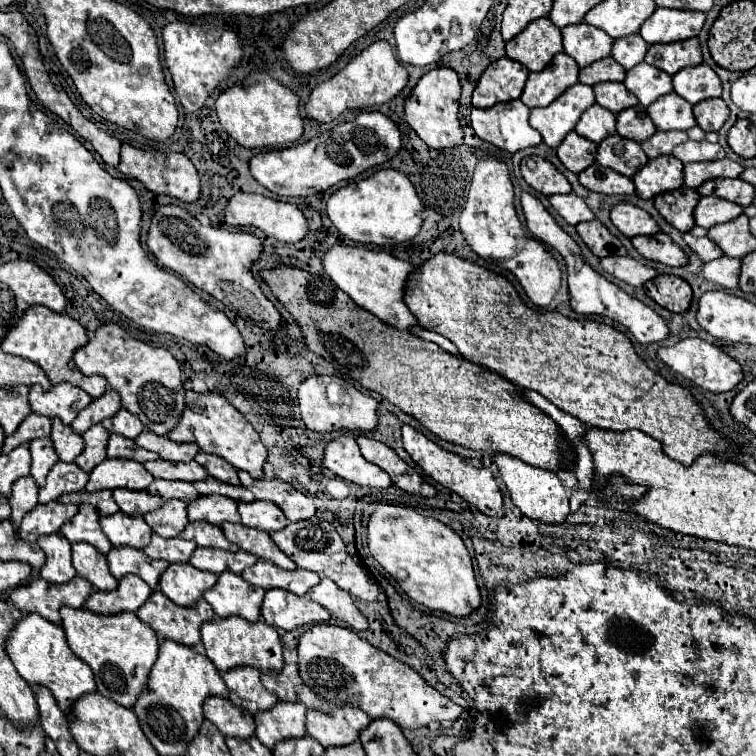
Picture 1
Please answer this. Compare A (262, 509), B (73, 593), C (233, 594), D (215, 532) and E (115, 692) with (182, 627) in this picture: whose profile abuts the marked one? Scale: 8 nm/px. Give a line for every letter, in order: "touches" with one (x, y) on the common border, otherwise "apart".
A: apart
B: apart
C: touches (210, 605)
D: apart
E: touches (148, 626)

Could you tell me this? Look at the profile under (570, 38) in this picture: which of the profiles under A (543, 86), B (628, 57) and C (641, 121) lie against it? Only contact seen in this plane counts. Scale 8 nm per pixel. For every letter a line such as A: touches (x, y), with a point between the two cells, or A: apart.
A: touches (572, 58)
B: touches (611, 47)
C: apart

